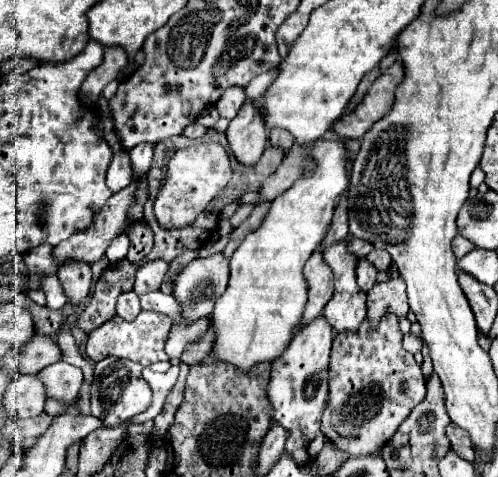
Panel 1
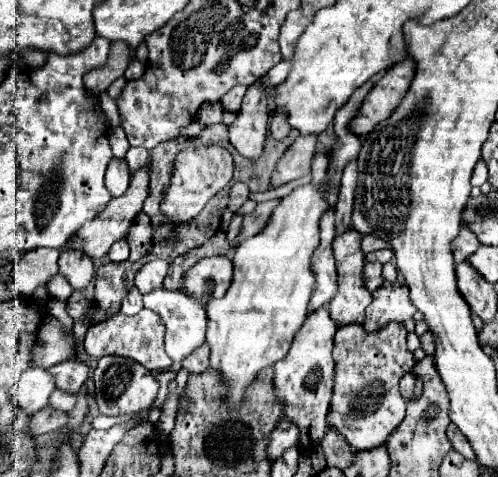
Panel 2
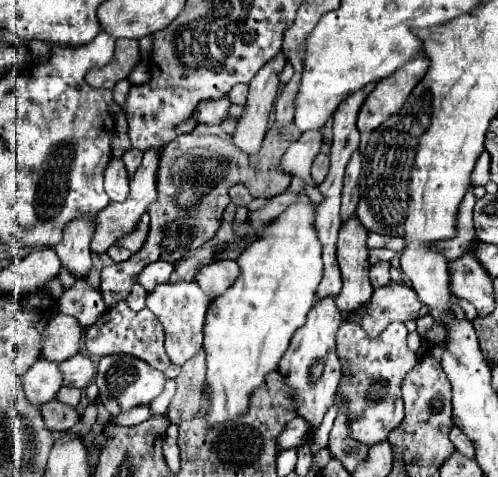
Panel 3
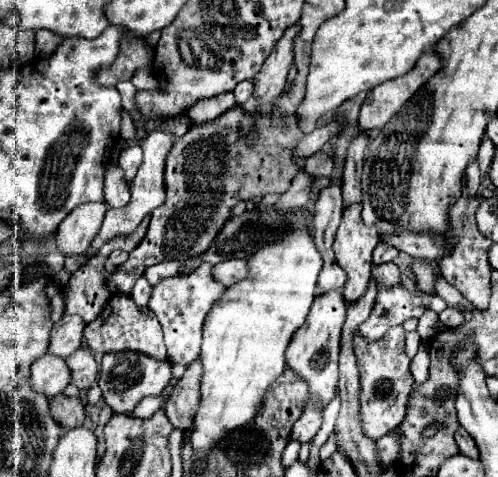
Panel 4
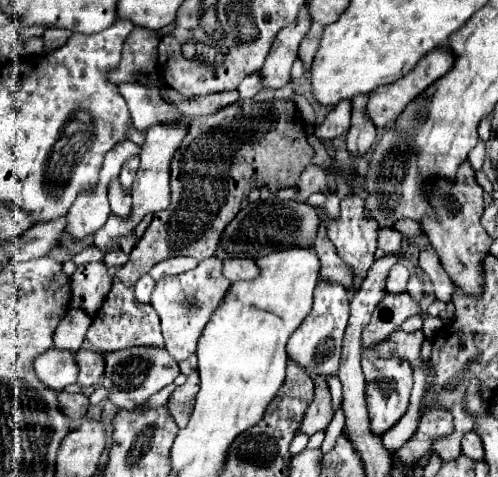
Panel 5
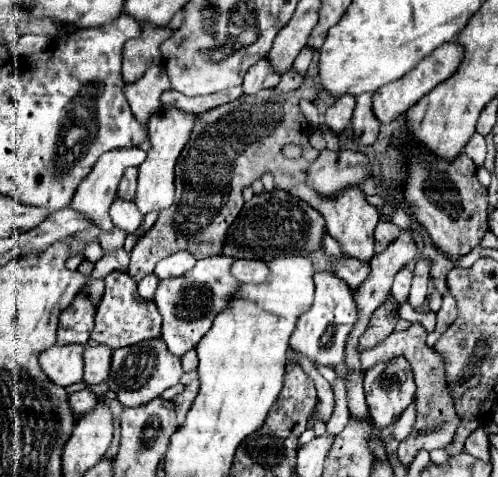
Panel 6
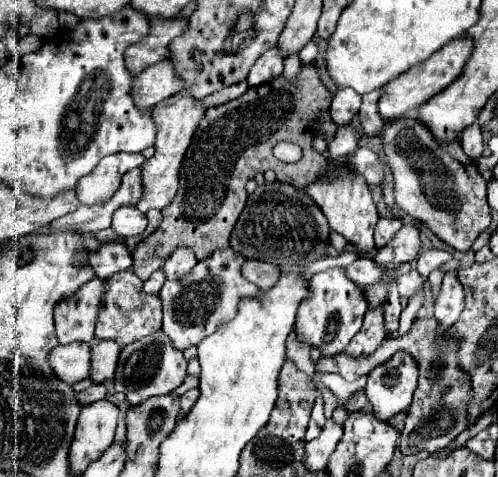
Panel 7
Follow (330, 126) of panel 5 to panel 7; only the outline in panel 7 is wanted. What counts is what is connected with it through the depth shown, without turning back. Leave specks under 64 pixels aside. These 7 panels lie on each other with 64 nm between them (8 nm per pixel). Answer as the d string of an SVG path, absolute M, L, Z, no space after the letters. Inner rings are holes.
M338 88L332 104L330 104L330 116L332 120L342 126L352 122L354 114L360 110L362 96L358 92L352 92L352 88Z

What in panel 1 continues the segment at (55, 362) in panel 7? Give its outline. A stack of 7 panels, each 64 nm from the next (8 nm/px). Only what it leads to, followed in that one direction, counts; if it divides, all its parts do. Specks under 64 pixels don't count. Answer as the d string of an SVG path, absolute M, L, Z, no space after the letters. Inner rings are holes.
M38 374L18 376L6 390L4 406L8 418L30 418L44 410L46 386Z

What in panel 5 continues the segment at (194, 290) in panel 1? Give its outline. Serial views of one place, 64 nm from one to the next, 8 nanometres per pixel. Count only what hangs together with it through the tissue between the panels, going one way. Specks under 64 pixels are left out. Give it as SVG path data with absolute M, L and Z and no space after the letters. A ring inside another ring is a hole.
M232 258L224 262L224 276L228 276L232 282L238 280L254 280L260 276L260 268L256 260L248 258Z

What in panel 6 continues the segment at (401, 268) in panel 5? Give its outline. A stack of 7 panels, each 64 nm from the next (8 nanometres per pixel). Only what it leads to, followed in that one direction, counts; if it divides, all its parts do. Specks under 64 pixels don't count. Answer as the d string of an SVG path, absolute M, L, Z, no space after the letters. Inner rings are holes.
M402 268L402 272L396 274L394 284L392 284L392 296L396 300L400 300L400 302L408 300L408 292L410 292L410 286L412 286L412 278L414 278L414 274L408 268Z

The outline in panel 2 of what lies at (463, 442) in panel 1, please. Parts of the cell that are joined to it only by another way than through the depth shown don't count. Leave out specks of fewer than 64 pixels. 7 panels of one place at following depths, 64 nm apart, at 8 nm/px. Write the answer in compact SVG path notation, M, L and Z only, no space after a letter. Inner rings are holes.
M450 424L450 426L448 426L448 438L450 438L454 450L458 450L464 458L468 458L468 460L474 458L474 450L472 450L472 446L468 444L466 436L456 428L456 424Z

